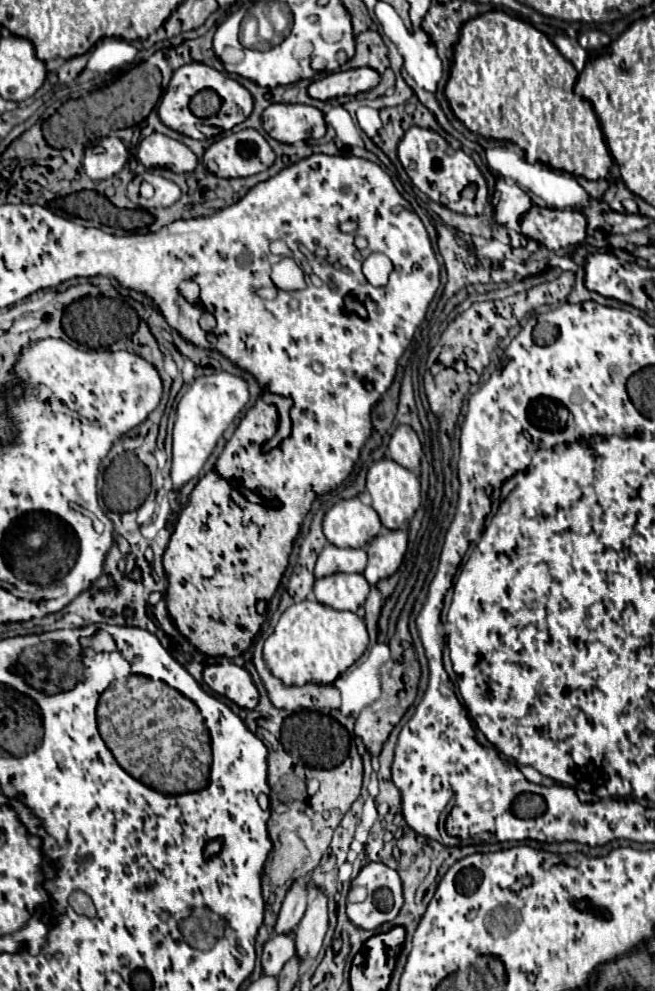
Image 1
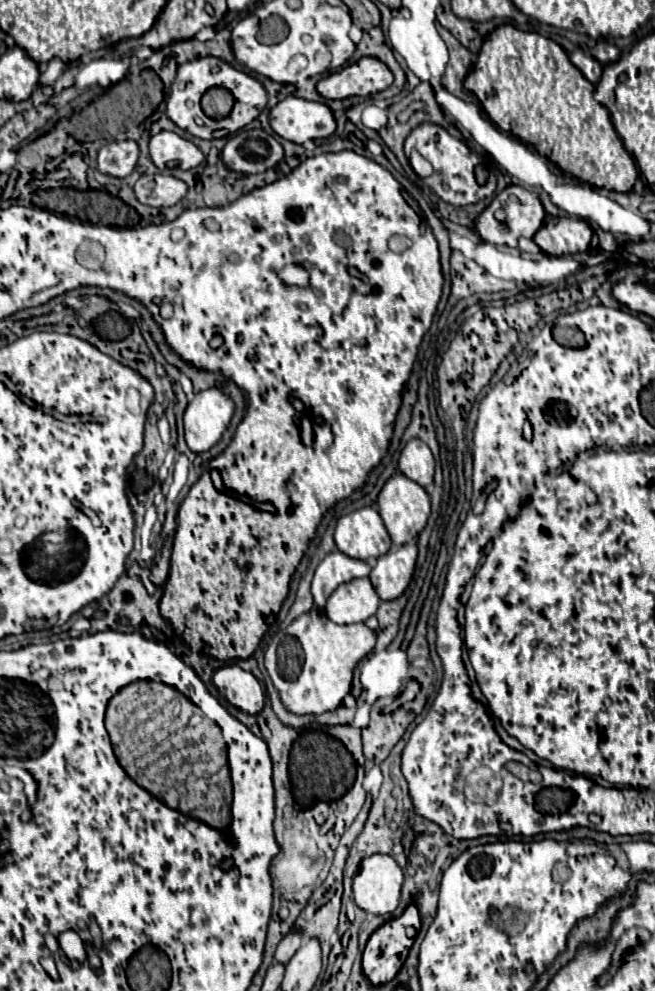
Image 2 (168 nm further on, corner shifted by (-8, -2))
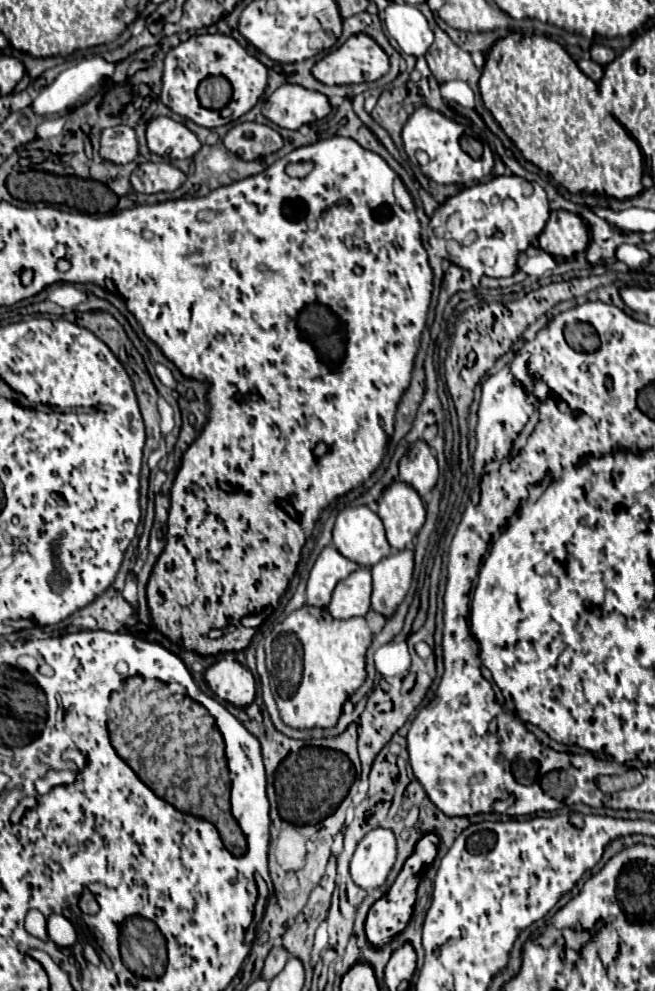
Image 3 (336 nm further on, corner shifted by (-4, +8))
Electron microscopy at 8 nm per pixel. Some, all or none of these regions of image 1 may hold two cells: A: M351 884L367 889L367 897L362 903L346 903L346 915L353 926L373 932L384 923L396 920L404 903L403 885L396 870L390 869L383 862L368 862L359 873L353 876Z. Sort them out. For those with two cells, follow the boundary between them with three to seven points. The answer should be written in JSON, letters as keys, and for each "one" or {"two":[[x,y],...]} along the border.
{"A":"one"}

